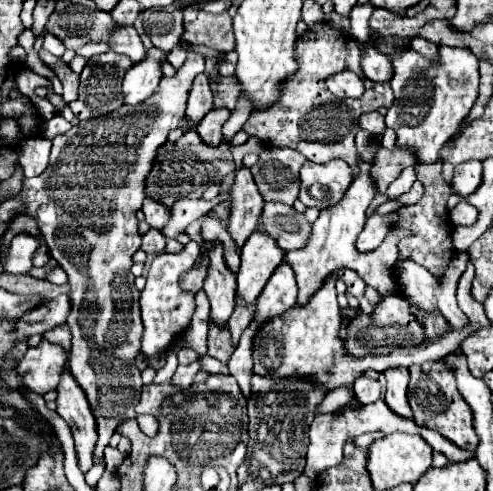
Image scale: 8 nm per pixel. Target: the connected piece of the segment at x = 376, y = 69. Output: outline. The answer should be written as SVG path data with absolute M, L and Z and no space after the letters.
M367 44L363 48L363 56L361 56L361 68L365 72L365 76L373 82L389 82L393 78L393 66L391 60L387 56L379 56L379 52L375 52L375 48L371 48L371 44Z

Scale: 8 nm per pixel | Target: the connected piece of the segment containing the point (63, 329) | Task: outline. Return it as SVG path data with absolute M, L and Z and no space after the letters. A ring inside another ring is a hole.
M65 324L63 326L57 326L57 328L49 330L49 332L45 332L43 338L49 340L49 342L53 342L53 344L63 346L65 350L71 348L71 332L69 332L69 326L65 326Z

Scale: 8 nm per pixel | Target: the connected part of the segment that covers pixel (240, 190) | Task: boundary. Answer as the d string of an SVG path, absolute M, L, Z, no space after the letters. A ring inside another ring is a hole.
M241 168L231 186L231 216L229 216L229 234L235 240L237 248L243 248L247 238L255 232L257 220L263 212L263 198L257 190L257 184L249 168Z

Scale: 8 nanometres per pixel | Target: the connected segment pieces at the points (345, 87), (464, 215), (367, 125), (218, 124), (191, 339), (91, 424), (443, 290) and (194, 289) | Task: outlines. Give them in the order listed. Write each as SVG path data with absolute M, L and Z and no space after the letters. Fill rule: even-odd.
M346 71L330 76L327 88L337 98L358 98L365 90L363 80L358 75Z
M459 202L453 210L451 210L451 220L453 224L473 224L477 218L475 208L469 202Z
M369 112L367 116L363 116L361 126L363 126L363 130L367 130L367 132L371 132L375 136L381 136L385 132L385 128L387 128L385 118L379 112Z
M213 108L201 122L199 126L195 128L195 132L199 134L199 138L205 142L205 144L211 144L211 146L217 146L223 138L221 138L221 128L223 124L229 120L231 112L227 108Z
M203 290L195 296L195 304L197 304L197 308L195 308L191 326L187 328L185 342L199 356L203 356L203 354L207 354L207 336L209 336L209 322L211 322L209 320L209 300Z
M65 372L63 380L57 388L57 414L69 424L77 450L77 464L83 474L93 466L93 448L97 444L95 436L95 420L91 416L91 408L87 408L87 398L75 378Z
M455 252L455 256L453 256L453 260L449 262L449 266L445 268L445 272L443 272L443 278L439 276L435 276L435 274L431 274L427 268L423 268L421 264L417 264L417 262L413 262L413 260L403 260L403 262L399 262L397 266L395 266L395 274L397 274L397 280L401 282L401 288L405 288L405 296L407 296L407 300L415 306L415 308L419 308L419 310L423 310L423 312L433 312L433 310L437 310L437 312L443 312L443 318L451 324L451 328L463 328L465 324L467 324L467 316L459 310L459 306L457 306L457 298L455 298L455 290L457 290L457 282L459 282L459 278L461 278L461 274L465 272L465 268L467 268L467 262L469 262L469 254L467 252Z
M205 240L205 242L201 244L203 260L201 260L199 264L195 264L189 272L185 272L185 274L181 276L179 284L181 284L181 288L183 288L185 292L197 294L197 292L203 288L203 280L205 280L205 276L207 276L207 268L209 268L209 250L211 250L211 248L213 248L213 242Z

